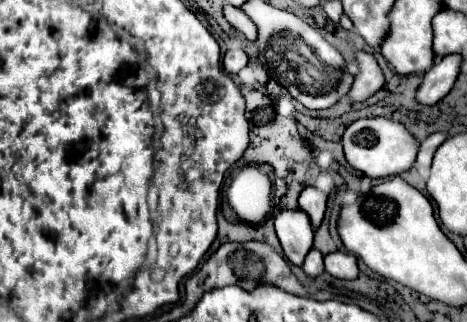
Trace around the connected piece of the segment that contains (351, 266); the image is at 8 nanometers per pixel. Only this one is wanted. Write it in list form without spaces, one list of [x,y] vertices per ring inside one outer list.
[[[332,252],[332,254],[324,256],[324,266],[326,266],[326,272],[334,278],[340,278],[340,280],[356,280],[358,278],[356,258],[352,254]]]

